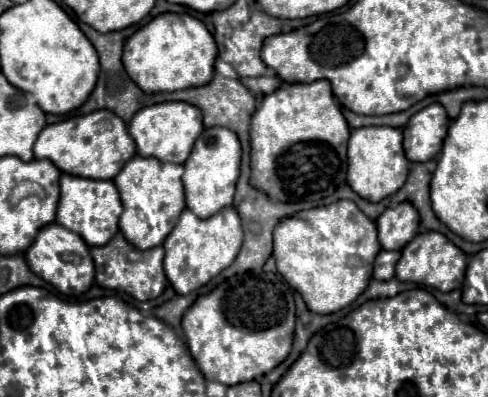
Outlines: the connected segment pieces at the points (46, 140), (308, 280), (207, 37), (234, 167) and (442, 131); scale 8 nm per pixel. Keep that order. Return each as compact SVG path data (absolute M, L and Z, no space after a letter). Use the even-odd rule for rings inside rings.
M106 109L46 125L34 143L34 159L48 159L62 173L86 179L114 179L120 167L124 167L124 163L134 155L136 145L130 139L124 121Z
M352 201L300 211L274 229L274 259L278 273L296 289L310 311L336 313L350 305L370 283L372 263L380 251L376 225Z
M164 13L140 27L126 41L122 63L130 79L144 93L170 93L188 87L200 87L200 83L208 83L214 75L216 55L218 51L214 37L200 19L192 15Z
M210 127L198 137L190 157L184 163L182 177L186 191L186 207L194 215L200 215L200 219L208 219L208 215L216 215L216 211L232 205L236 179L240 175L240 157L240 141L236 133L226 127Z
M432 103L426 109L410 117L404 133L404 151L408 161L430 161L434 159L446 137L448 115L440 103Z

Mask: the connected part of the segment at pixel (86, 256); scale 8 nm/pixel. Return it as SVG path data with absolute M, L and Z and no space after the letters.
M50 223L38 231L34 243L26 251L26 261L38 277L56 287L62 295L82 295L95 282L95 265L88 245L80 239L80 235L60 227L58 223Z

